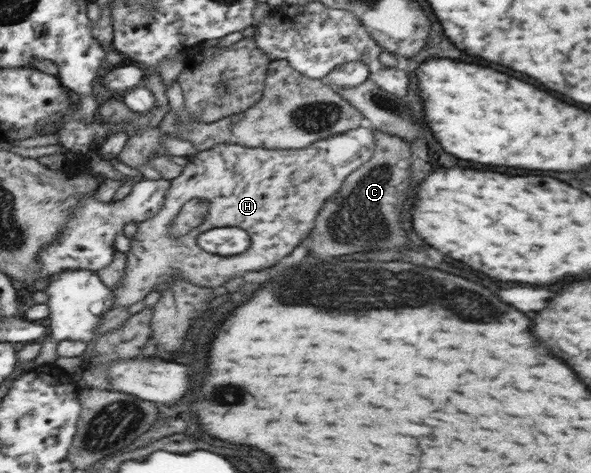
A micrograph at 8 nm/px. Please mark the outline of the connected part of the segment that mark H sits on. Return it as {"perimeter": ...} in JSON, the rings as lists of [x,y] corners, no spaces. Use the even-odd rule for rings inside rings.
{"perimeter":[[[364,127],[325,137],[301,149],[266,149],[225,142],[199,151],[189,158],[183,172],[171,180],[161,210],[138,223],[135,238],[130,239],[131,251],[125,253],[128,261],[125,276],[113,291],[112,309],[130,307],[153,292],[154,286],[175,276],[213,289],[247,272],[275,266],[311,234],[325,201],[343,188],[349,174],[365,164],[373,152],[373,129]],[[192,198],[209,200],[207,218],[188,234],[170,238],[173,220]],[[231,226],[245,230],[250,237],[250,246],[242,254],[213,255],[196,244],[202,232]]]}

